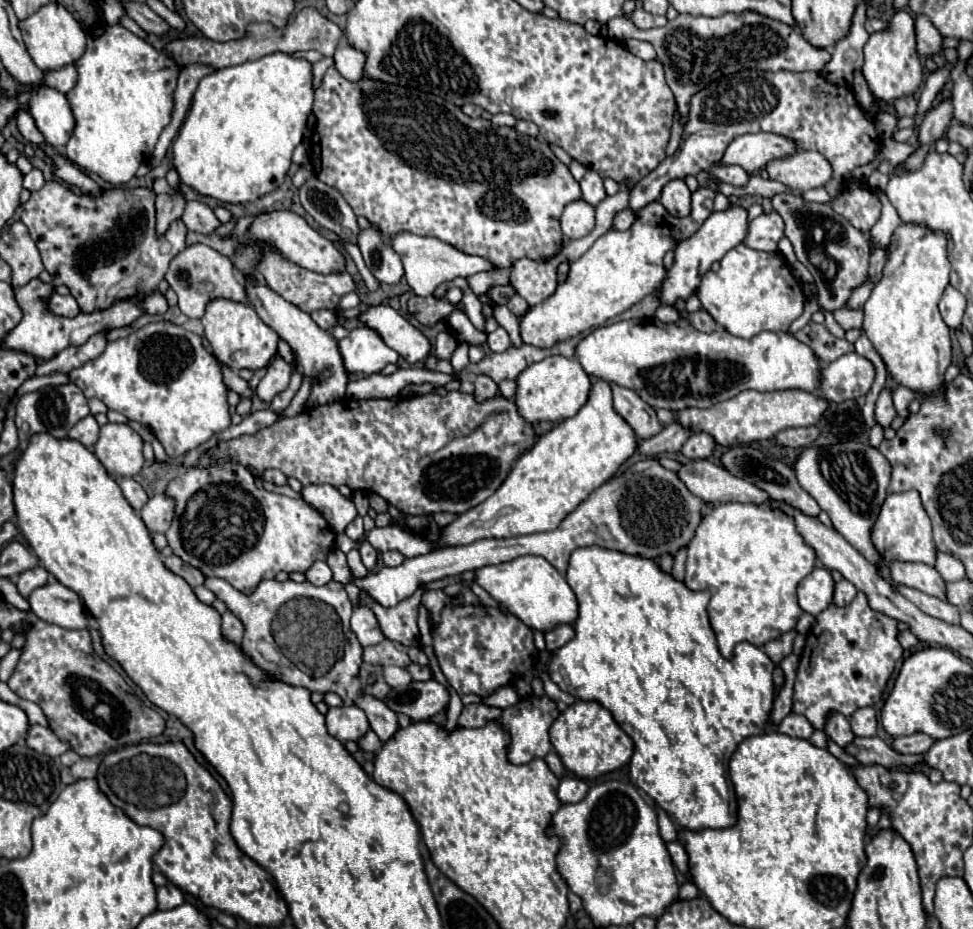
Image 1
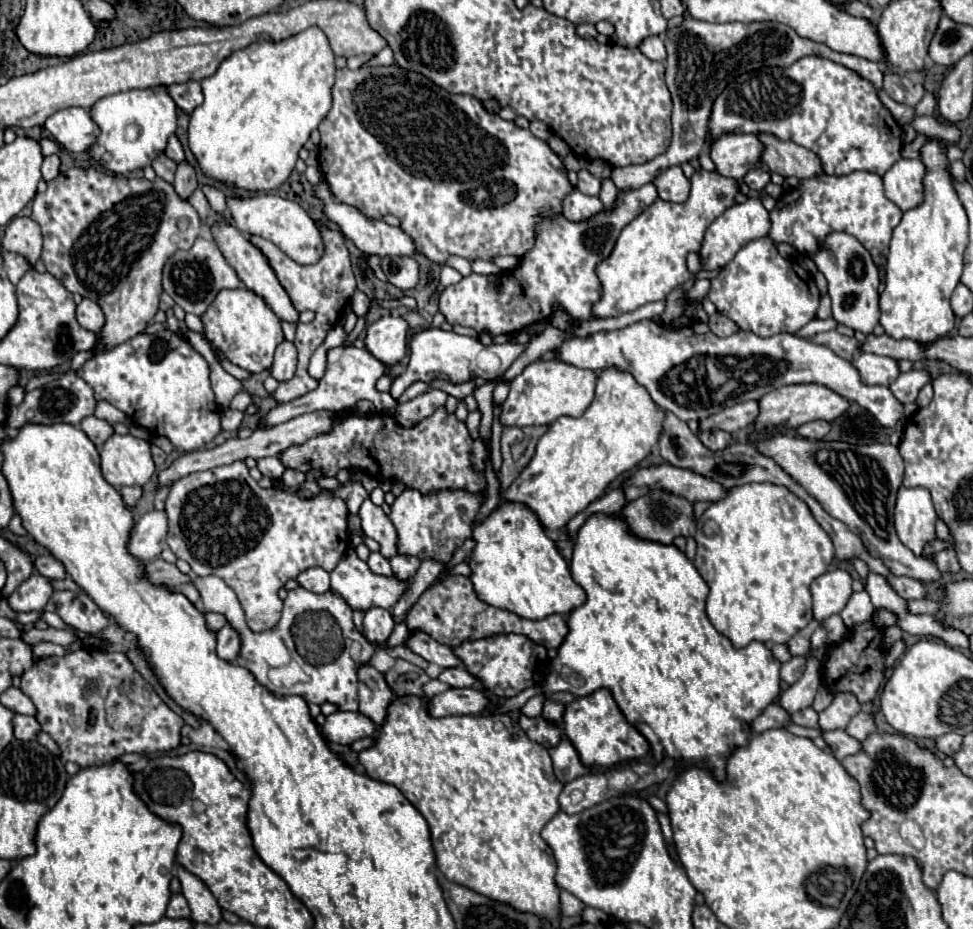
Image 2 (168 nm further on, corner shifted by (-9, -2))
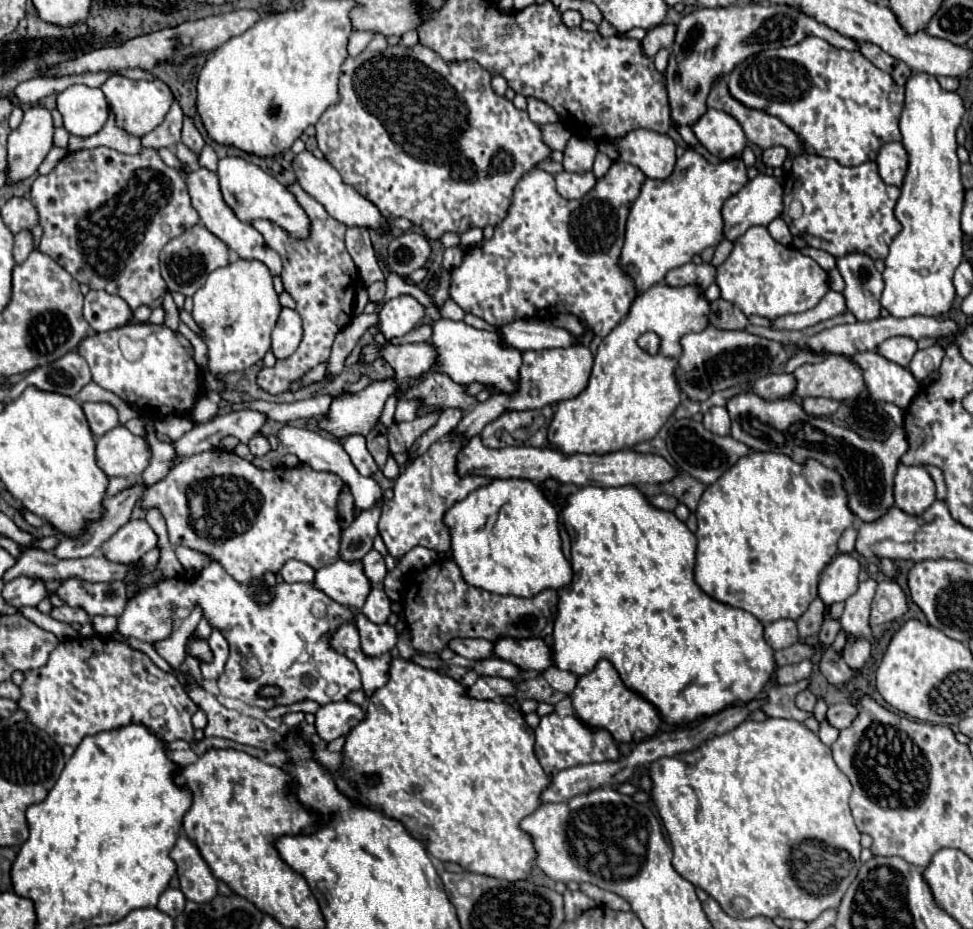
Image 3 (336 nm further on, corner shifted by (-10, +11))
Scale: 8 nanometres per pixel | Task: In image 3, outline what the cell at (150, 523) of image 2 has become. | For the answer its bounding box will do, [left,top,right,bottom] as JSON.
[103,520,157,564]

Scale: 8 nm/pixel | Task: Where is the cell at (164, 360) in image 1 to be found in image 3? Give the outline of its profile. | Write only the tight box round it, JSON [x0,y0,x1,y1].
[77,324,203,420]

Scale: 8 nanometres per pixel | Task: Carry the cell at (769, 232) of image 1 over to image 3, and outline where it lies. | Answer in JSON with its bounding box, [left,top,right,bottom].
[781,154,901,260]

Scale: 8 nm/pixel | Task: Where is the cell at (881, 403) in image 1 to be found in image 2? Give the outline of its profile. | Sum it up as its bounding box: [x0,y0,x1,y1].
[890,371,930,403]

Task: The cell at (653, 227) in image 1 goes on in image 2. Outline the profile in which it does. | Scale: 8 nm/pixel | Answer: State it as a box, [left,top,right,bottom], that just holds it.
[594,169,736,319]

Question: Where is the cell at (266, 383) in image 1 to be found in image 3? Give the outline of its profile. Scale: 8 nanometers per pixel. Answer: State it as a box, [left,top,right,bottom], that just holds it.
[273,308,303,360]

